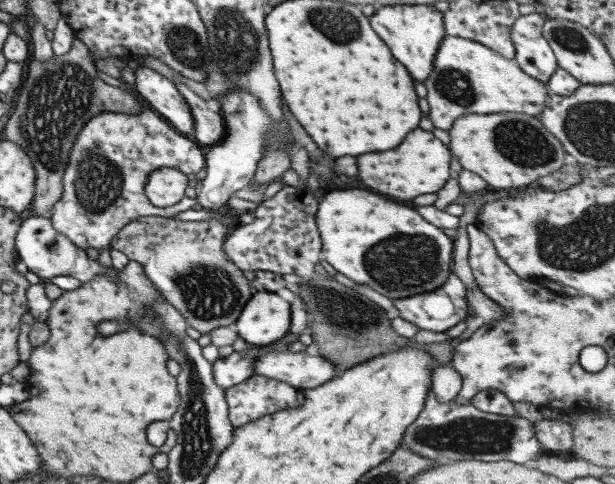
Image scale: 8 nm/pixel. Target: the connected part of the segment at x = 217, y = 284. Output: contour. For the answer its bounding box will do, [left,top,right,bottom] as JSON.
[110,212,254,334]

